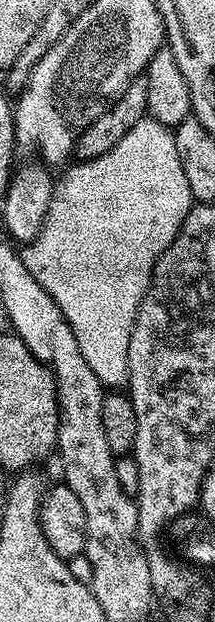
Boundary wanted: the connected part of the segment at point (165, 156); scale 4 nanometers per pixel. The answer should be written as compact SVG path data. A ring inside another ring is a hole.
M148 115L139 123L135 123L135 127L131 127L131 131L127 131L127 135L123 135L123 139L119 139L119 143L115 143L115 147L111 147L111 151L93 157L90 161L81 161L76 164L70 164L64 170L66 173L62 175L61 179L59 177L59 180L54 184L53 198L47 207L47 215L43 219L41 230L34 235L32 241L24 246L23 256L27 271L31 271L31 275L35 275L35 283L39 283L39 287L43 287L43 291L47 291L47 295L51 295L51 299L55 299L59 311L63 311L73 332L73 338L79 343L79 351L83 351L83 359L87 359L91 371L95 371L95 375L106 390L117 391L128 386L129 383L131 331L135 327L135 319L141 309L145 293L149 290L153 269L157 266L157 261L163 255L163 251L167 251L167 247L175 239L183 219L187 219L189 210L193 208L195 202L191 195L191 187L187 187L187 175L183 175L183 163L179 163L179 151L175 151L173 129Z

